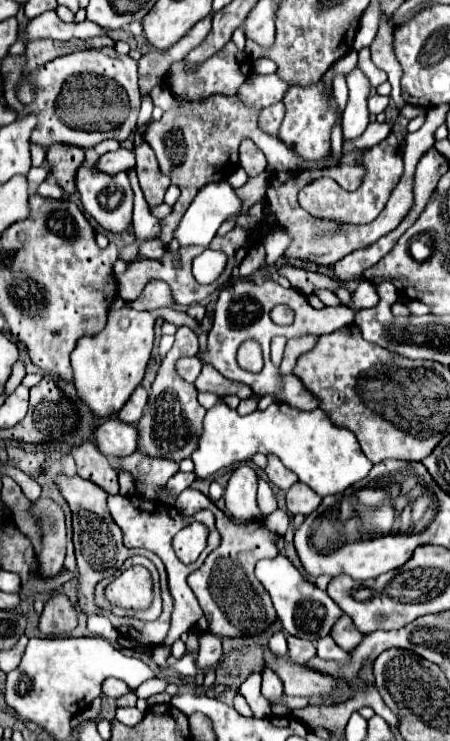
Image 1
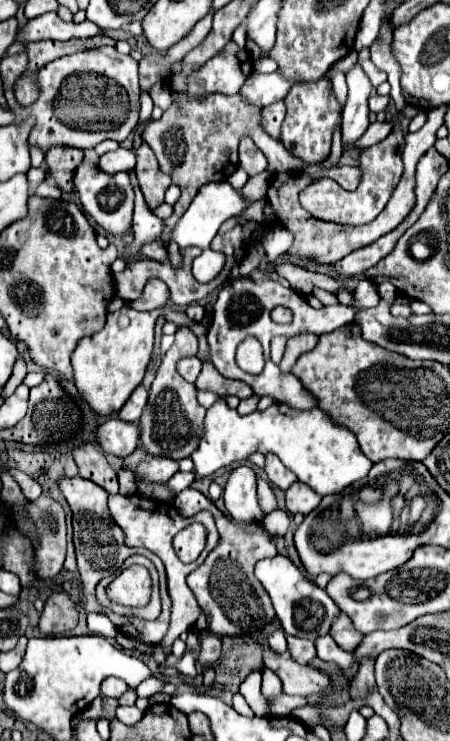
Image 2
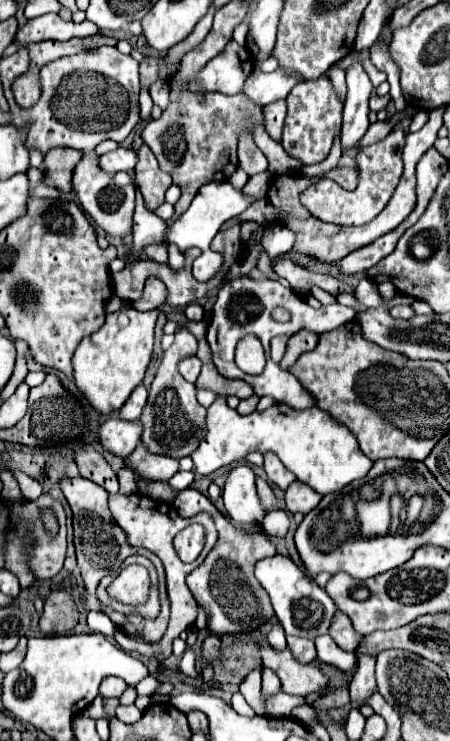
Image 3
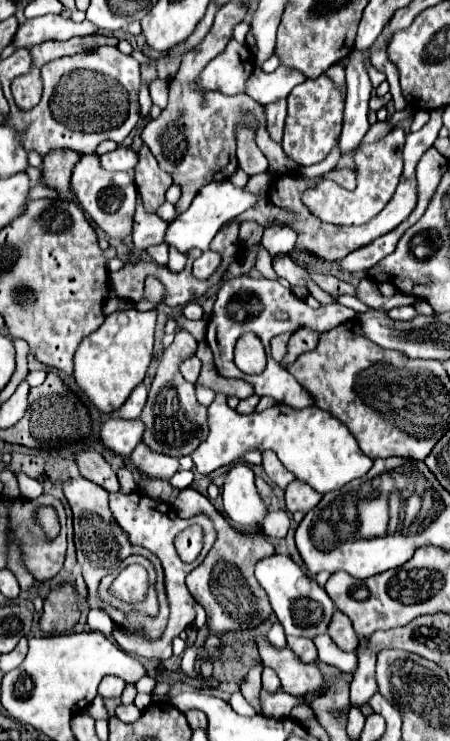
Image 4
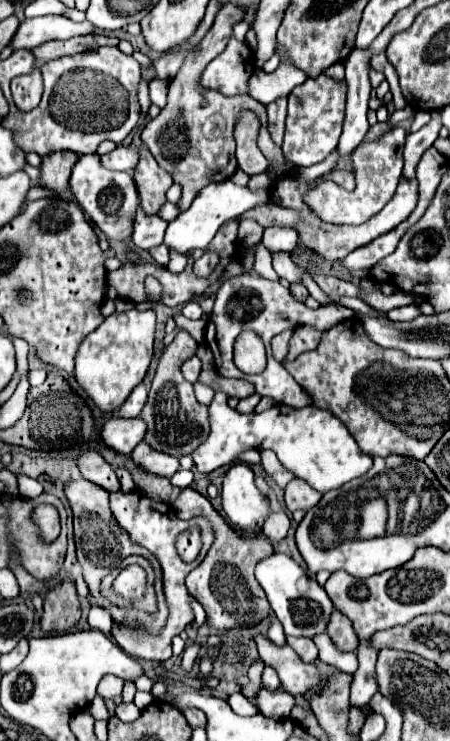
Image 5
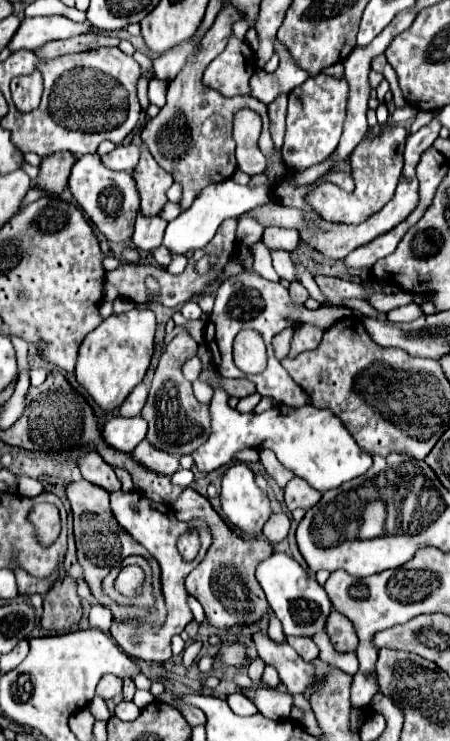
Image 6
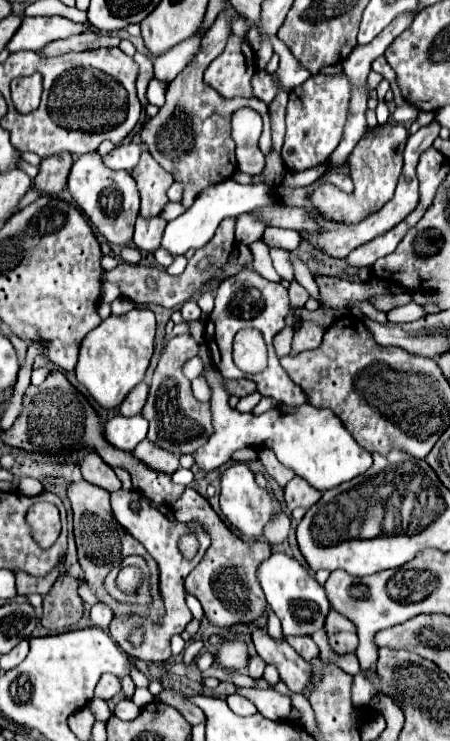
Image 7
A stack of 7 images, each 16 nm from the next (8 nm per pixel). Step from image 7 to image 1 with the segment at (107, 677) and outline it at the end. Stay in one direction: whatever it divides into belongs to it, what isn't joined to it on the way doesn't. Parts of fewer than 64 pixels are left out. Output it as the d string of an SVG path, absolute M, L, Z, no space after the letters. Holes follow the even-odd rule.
M108 678L108 680L104 682L104 686L102 686L102 692L104 692L106 696L110 696L110 698L120 698L120 696L128 694L128 692L130 692L130 688L128 688L122 680Z

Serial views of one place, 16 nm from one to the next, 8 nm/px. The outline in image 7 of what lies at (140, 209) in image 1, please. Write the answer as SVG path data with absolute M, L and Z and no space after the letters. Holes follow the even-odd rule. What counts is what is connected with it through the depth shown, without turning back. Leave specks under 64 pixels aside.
M138 216L134 238L132 238L136 248L138 250L146 250L146 252L156 250L160 246L160 242L162 242L164 224L166 224L166 220L160 218L160 216L154 216L154 218Z

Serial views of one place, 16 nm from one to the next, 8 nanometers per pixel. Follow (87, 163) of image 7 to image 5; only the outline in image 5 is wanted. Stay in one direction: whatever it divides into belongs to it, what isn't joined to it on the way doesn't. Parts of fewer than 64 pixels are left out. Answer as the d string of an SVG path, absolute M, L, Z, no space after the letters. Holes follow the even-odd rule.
M98 154L80 156L72 170L70 190L76 196L80 208L90 216L90 220L110 238L110 240L126 240L132 234L134 214L138 206L138 190L128 172L110 172L100 164Z

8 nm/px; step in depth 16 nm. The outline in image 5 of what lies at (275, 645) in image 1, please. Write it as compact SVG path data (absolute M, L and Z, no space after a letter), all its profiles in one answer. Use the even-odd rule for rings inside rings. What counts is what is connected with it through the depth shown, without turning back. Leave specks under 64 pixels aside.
M270 614L270 620L272 620L272 624L270 624L270 630L268 630L268 640L272 644L276 644L276 646L284 646L286 644L286 636L284 636L282 624L276 620L274 614Z

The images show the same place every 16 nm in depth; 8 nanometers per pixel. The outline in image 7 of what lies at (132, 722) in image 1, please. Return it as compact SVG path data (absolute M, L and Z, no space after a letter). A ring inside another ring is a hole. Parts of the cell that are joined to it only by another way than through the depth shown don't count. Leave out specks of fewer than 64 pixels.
M120 700L116 704L116 710L114 714L120 718L120 720L134 720L139 714L141 709L132 704L132 700Z

